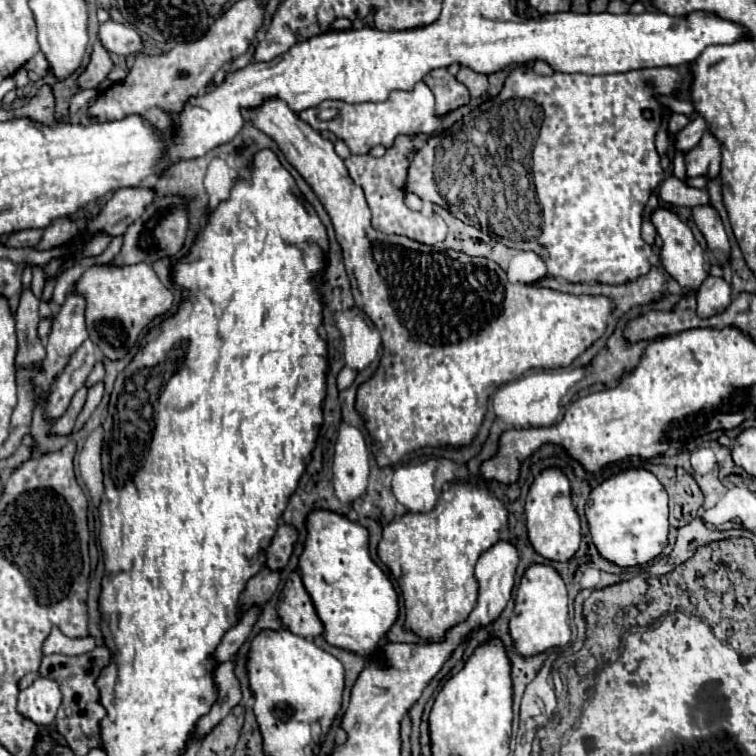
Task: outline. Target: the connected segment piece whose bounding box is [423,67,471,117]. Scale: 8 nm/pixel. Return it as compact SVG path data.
M445 67L433 69L425 75L423 83L433 91L435 95L435 111L439 117L445 117L447 113L467 105L471 101L469 89L455 79Z

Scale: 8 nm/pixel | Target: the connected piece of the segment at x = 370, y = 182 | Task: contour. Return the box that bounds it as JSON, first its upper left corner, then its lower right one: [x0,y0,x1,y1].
[345,137,447,245]

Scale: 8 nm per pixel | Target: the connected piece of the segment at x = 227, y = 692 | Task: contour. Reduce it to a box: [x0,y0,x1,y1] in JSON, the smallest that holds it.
[189,661,241,743]

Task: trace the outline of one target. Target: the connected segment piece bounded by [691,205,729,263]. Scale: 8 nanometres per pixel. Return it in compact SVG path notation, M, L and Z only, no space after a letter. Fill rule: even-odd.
M695 205L691 209L693 221L695 225L701 229L701 233L707 239L707 245L711 251L715 251L711 255L713 263L723 263L729 259L729 239L725 235L721 217L717 213L717 209L713 205Z

